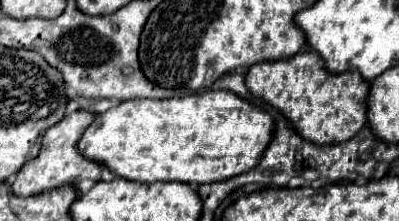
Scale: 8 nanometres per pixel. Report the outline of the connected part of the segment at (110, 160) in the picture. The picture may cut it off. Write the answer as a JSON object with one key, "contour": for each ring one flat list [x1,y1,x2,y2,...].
{"contour":[[230,90,182,98,134,98,98,114,80,140,80,152,134,182,212,184,250,172,272,142,274,118]]}

